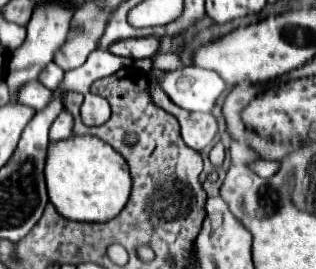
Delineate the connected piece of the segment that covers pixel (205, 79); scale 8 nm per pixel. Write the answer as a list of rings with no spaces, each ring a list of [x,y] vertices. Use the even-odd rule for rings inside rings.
[[[180,67],[168,73],[156,71],[156,75],[168,97],[186,111],[210,113],[216,99],[226,89],[224,81],[220,81],[216,73],[208,73],[206,69]]]

